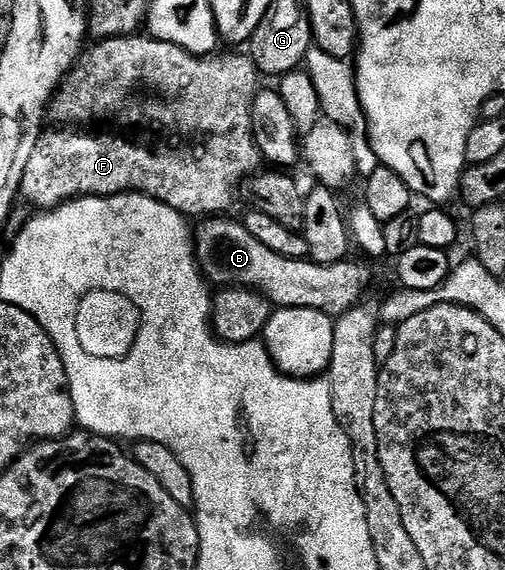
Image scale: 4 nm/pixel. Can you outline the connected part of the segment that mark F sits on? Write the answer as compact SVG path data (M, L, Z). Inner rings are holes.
M132 34L129 36L114 36L111 40L100 40L98 42L92 43L86 50L80 52L78 60L76 60L73 67L67 71L67 75L63 77L62 82L59 83L58 88L55 90L54 96L51 98L50 105L47 109L47 114L45 117L45 124L43 131L39 134L39 140L33 146L33 152L29 154L29 160L25 162L25 168L23 170L23 180L19 183L19 193L21 200L27 204L32 204L35 210L50 210L52 208L58 208L61 204L67 204L71 200L78 200L80 196L119 196L122 192L142 192L144 196L151 196L157 202L162 204L168 204L173 210L177 210L182 216L188 218L194 218L194 216L199 216L198 218L210 218L213 216L218 216L220 214L226 213L227 207L234 202L235 196L237 200L237 193L240 191L241 185L248 176L254 176L256 172L260 171L261 168L261 157L259 154L259 147L255 141L255 135L253 134L253 126L251 125L251 103L255 101L255 93L260 91L261 84L261 73L259 67L252 62L250 55L243 54L243 56L238 56L238 51L227 50L224 56L219 56L220 54L212 54L209 56L194 56L189 54L189 50L185 50L181 46L177 46L173 42L165 42L164 40L156 40L154 36L150 34ZM144 84L145 87L149 88L151 91L156 92L159 96L147 96L142 100L134 91Z

